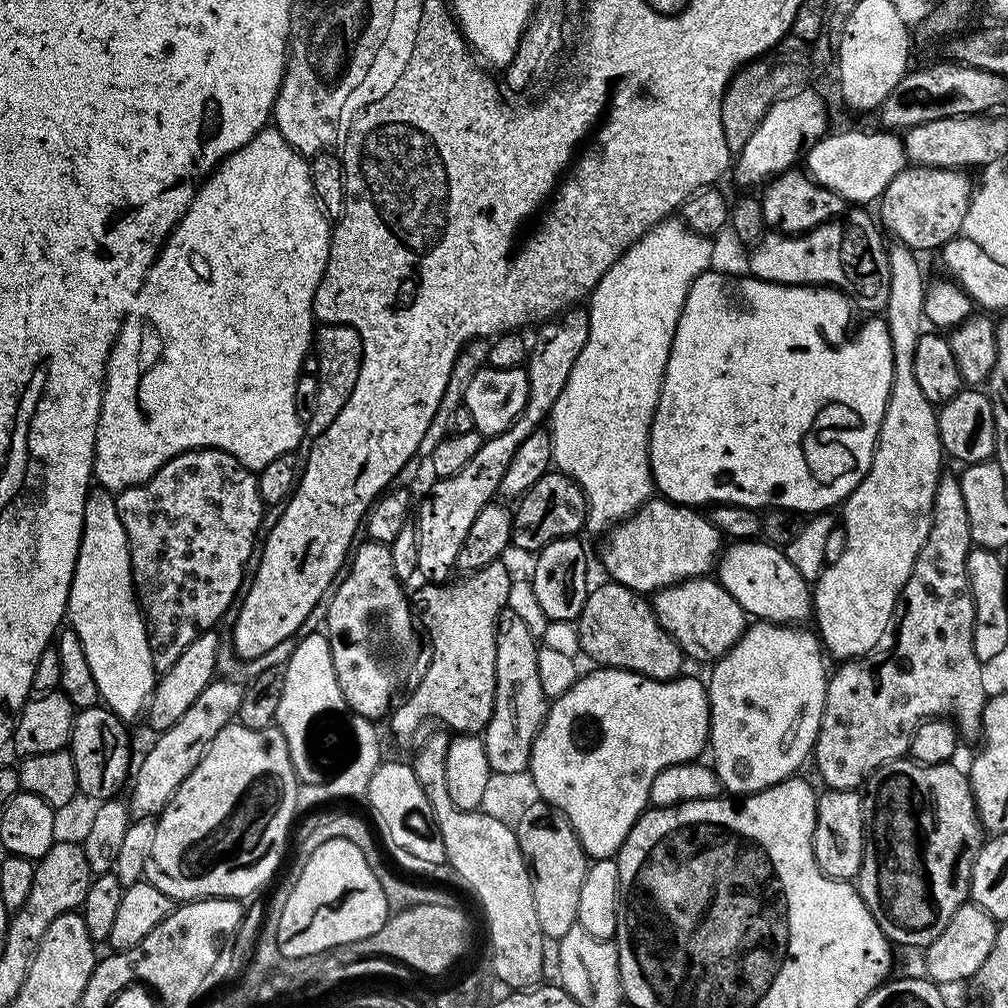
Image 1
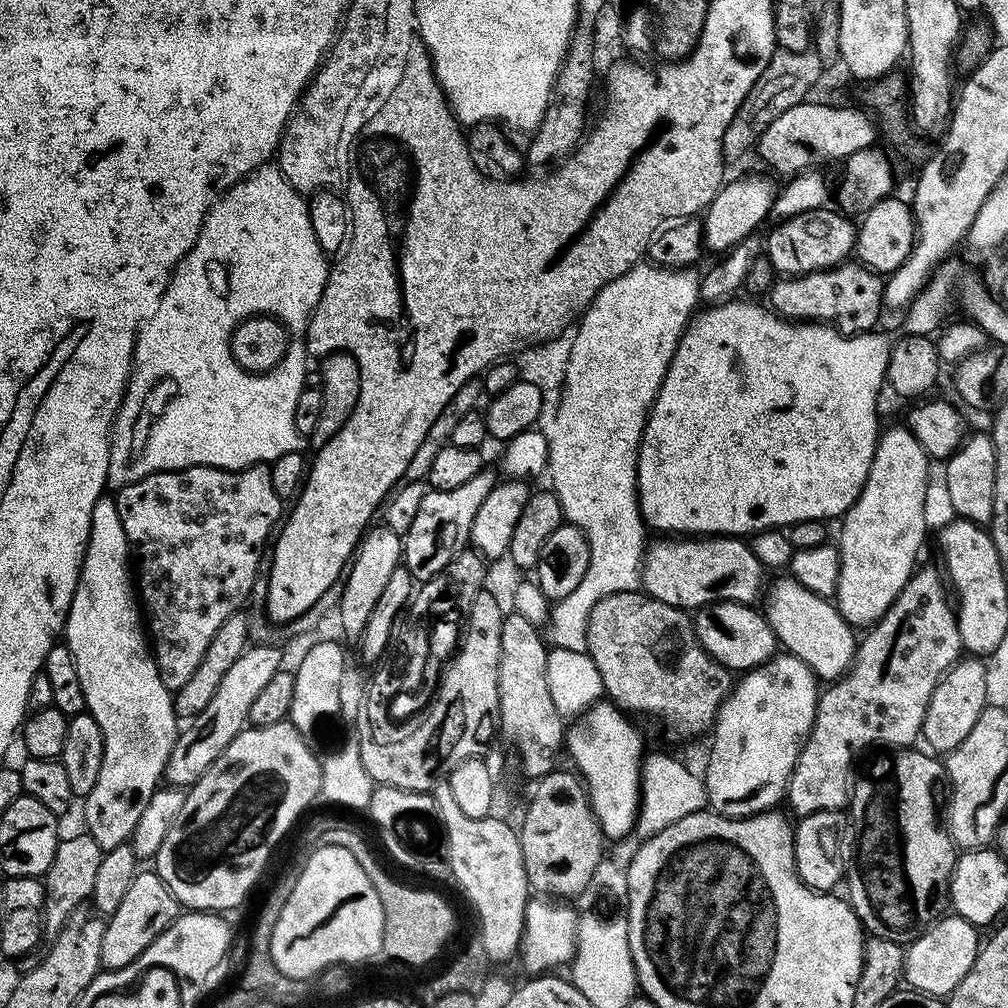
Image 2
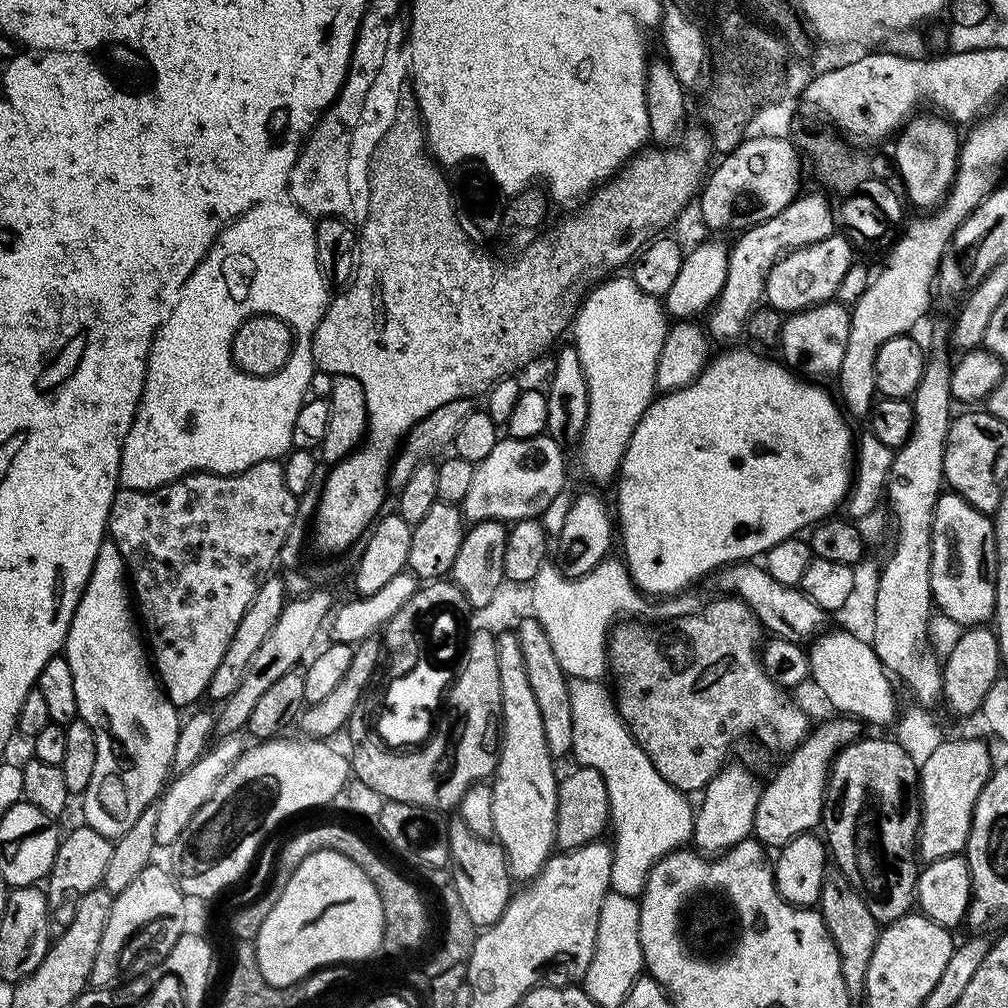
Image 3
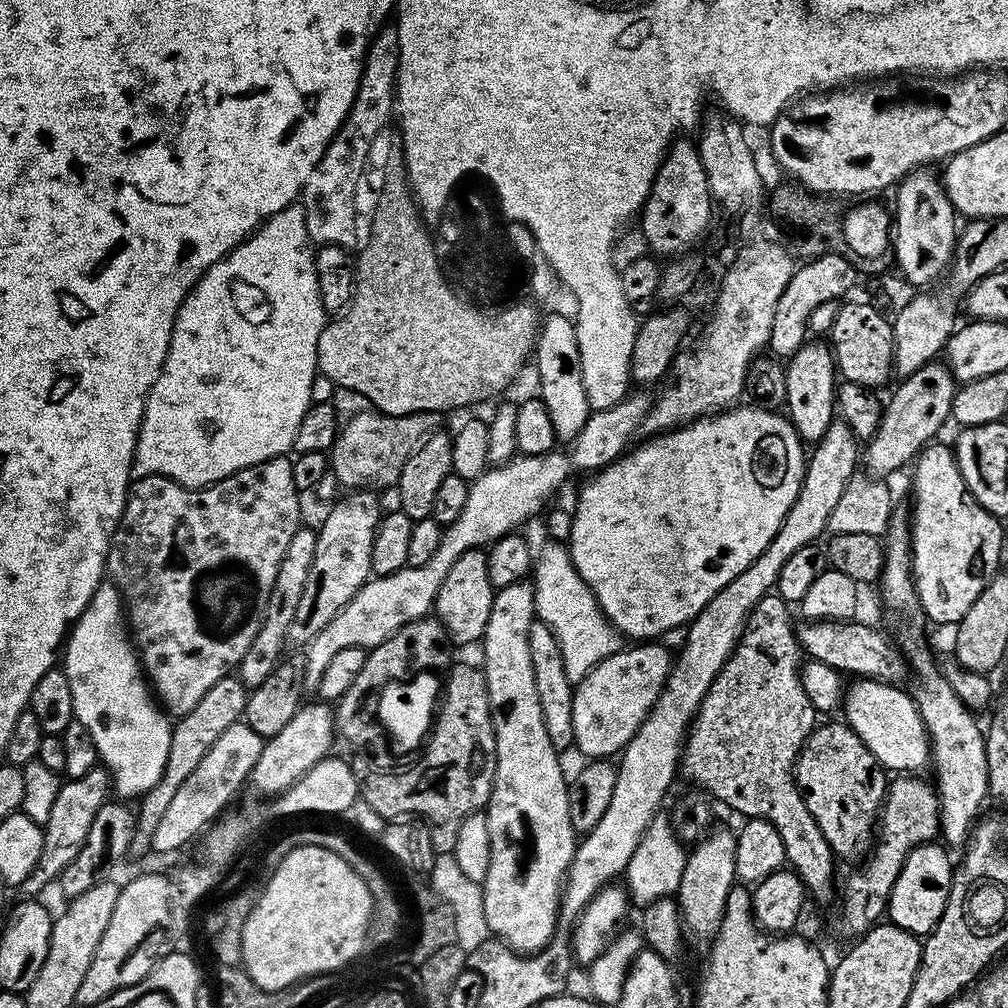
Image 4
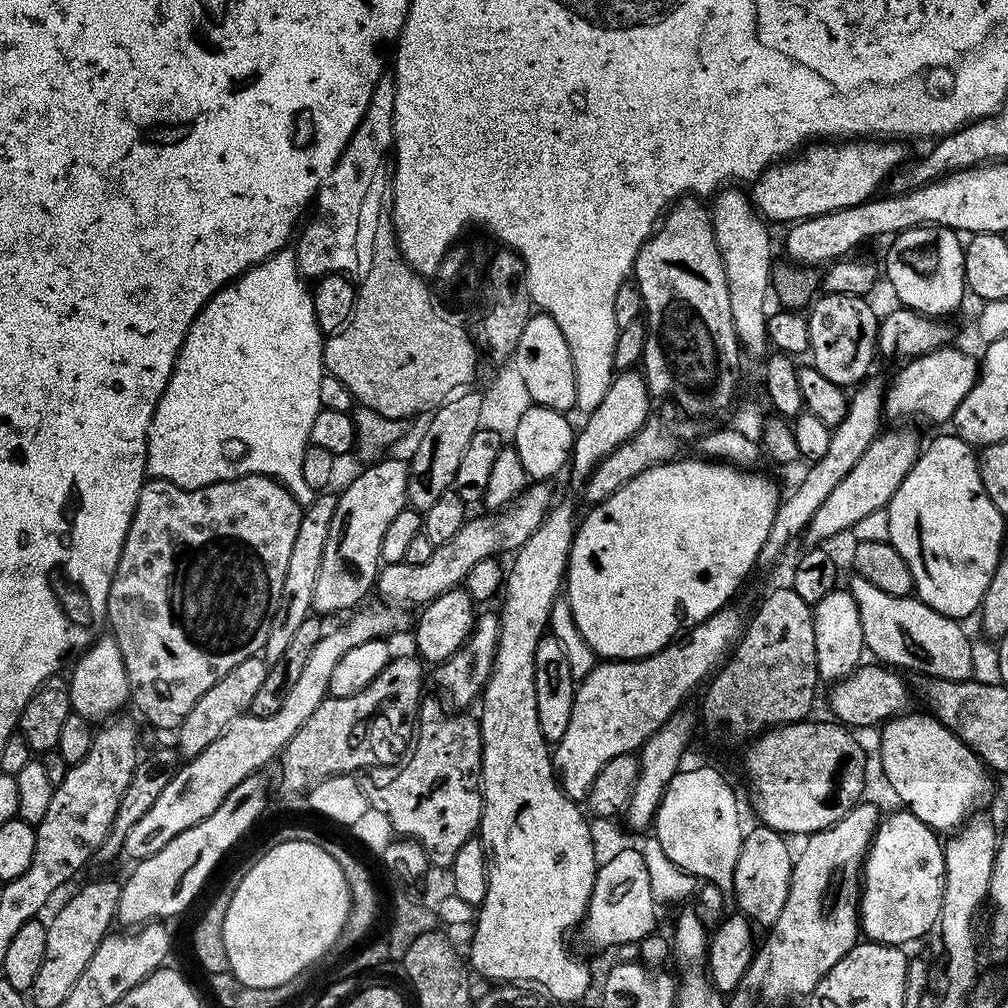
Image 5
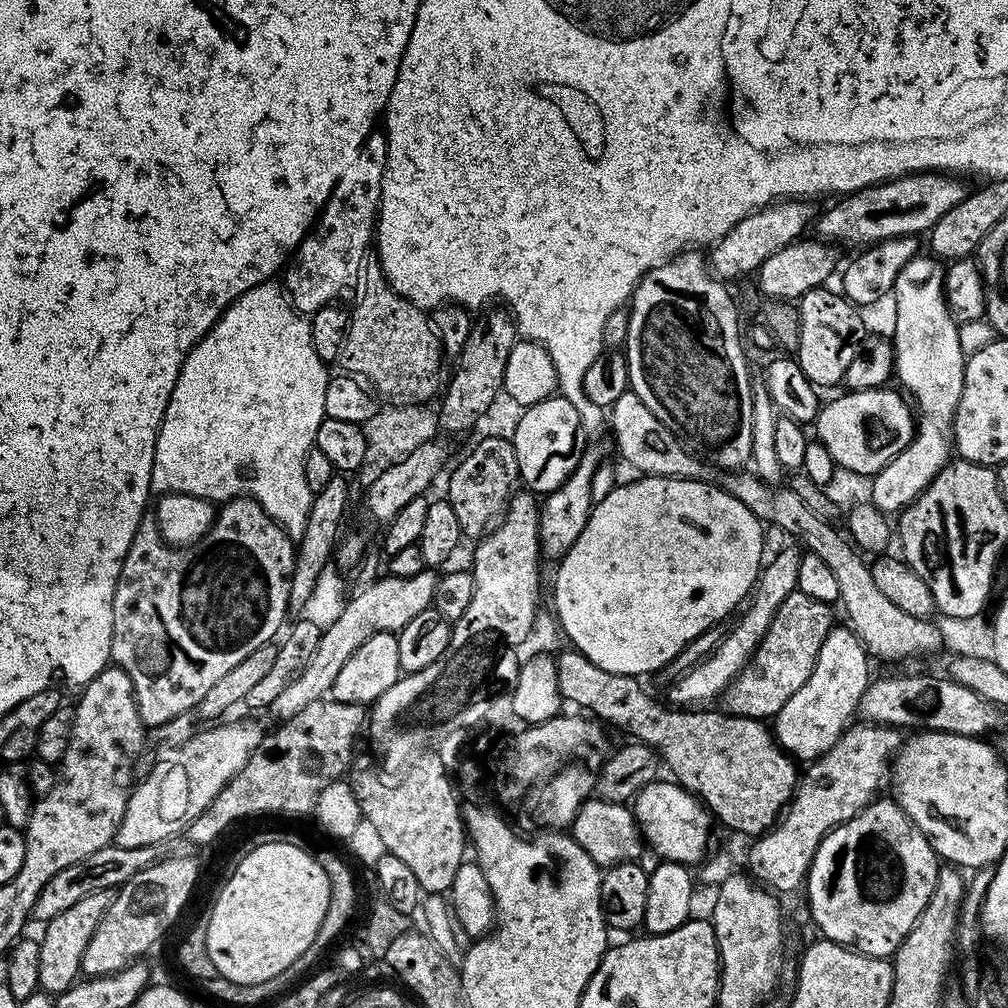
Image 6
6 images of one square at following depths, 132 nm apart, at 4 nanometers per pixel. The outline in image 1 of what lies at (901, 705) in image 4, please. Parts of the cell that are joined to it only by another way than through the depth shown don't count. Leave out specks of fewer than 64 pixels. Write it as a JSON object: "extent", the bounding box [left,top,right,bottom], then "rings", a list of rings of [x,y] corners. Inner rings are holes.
{"extent":[718,538,813,626],"rings":[[[760,538],[738,540],[729,543],[729,545],[729,548],[727,545],[723,549],[718,561],[718,579],[725,590],[734,598],[734,602],[738,602],[738,606],[742,606],[749,617],[770,624],[796,626],[804,622],[807,616],[809,619],[813,615],[809,581],[804,580],[802,574],[798,574],[798,570],[794,570],[794,566],[790,566],[790,558],[785,549],[778,548],[775,544],[767,543]]]}

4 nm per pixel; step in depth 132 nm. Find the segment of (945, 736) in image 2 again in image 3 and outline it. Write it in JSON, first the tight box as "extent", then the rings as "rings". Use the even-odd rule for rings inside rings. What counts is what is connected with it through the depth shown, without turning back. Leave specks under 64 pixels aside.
{"extent":[941,626,1002,716],"rings":[[[968,626],[952,644],[948,657],[943,657],[941,682],[942,704],[956,716],[973,716],[979,713],[990,686],[1001,675],[1002,661],[998,650],[998,638],[988,626]]]}

